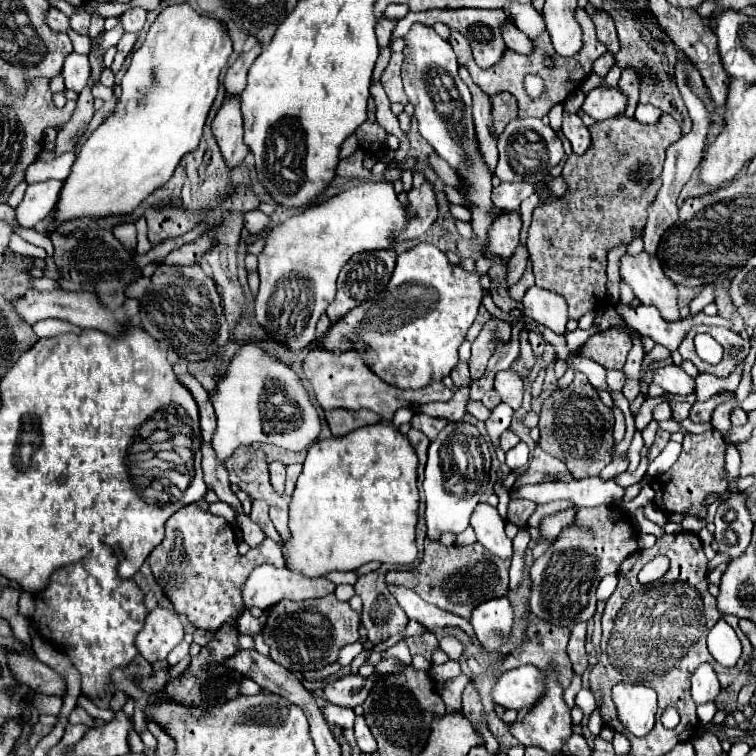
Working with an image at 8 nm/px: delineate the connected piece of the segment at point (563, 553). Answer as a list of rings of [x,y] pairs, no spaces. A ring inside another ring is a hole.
[[[598,505],[598,507],[590,507],[590,509],[578,509],[578,525],[576,529],[566,529],[564,535],[554,541],[546,553],[534,561],[532,569],[530,569],[530,609],[532,613],[548,623],[554,623],[558,627],[572,627],[580,621],[588,621],[594,611],[596,611],[596,587],[600,583],[600,579],[604,575],[610,573],[618,573],[620,563],[630,557],[636,549],[638,549],[638,531],[632,527],[630,517],[618,509],[616,505]]]

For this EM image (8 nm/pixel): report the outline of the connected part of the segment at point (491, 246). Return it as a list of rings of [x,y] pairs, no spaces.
[[[504,213],[498,219],[494,219],[486,239],[488,255],[510,259],[518,247],[520,229],[522,229],[522,221],[518,213]]]

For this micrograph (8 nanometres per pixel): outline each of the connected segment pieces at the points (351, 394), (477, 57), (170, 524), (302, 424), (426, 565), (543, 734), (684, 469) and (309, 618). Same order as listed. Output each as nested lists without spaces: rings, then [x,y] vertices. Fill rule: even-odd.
[[[316,347],[304,359],[304,373],[306,373],[308,381],[312,383],[316,401],[326,411],[332,411],[332,409],[350,409],[350,411],[370,409],[370,411],[378,413],[382,417],[382,421],[386,421],[386,423],[392,421],[394,413],[400,407],[412,407],[414,403],[424,405],[430,401],[448,401],[452,397],[452,391],[442,381],[432,381],[424,389],[392,387],[372,373],[372,369],[366,365],[364,357],[358,351],[332,353],[332,351],[324,351],[324,349]]]
[[[432,9],[432,11],[422,11],[422,13],[408,13],[406,17],[402,17],[394,29],[394,39],[398,37],[404,37],[408,33],[408,29],[414,25],[414,23],[424,23],[424,25],[434,25],[434,23],[444,23],[448,25],[450,29],[456,29],[460,31],[470,47],[472,47],[472,55],[474,55],[474,61],[482,67],[482,69],[488,69],[492,67],[494,63],[498,63],[498,59],[502,59],[502,51],[506,49],[504,45],[504,39],[502,39],[502,23],[506,23],[506,15],[502,9],[450,9],[450,11],[440,11],[440,9]]]
[[[190,503],[166,521],[164,541],[150,553],[148,563],[174,611],[186,615],[194,627],[216,631],[242,607],[238,587],[242,587],[246,575],[264,563],[282,567],[282,553],[276,541],[264,539],[246,555],[240,555],[232,525],[224,517],[200,509],[198,503]]]
[[[246,343],[234,353],[226,373],[216,381],[216,389],[210,391],[210,401],[216,409],[216,431],[212,437],[212,447],[216,449],[220,463],[224,463],[238,445],[252,443],[272,443],[288,451],[304,451],[318,439],[320,433],[318,411],[310,401],[298,373],[254,343]],[[284,391],[292,405],[288,413],[270,403],[272,393]]]
[[[426,539],[420,563],[406,571],[390,571],[386,575],[386,583],[408,587],[418,593],[426,603],[470,619],[472,609],[478,607],[478,603],[508,593],[508,569],[510,559],[498,559],[494,553],[486,551],[486,547],[482,547],[482,543],[478,541],[472,545],[444,547],[440,541]]]
[[[548,671],[548,673],[542,673],[542,677],[544,677],[544,683],[546,683],[546,695],[528,711],[526,721],[512,723],[508,727],[510,727],[512,735],[522,745],[536,745],[536,747],[542,747],[544,751],[554,755],[554,753],[560,753],[564,743],[570,739],[570,735],[572,735],[572,721],[570,721],[570,709],[568,709],[568,705],[562,699],[562,691],[564,689],[558,685],[556,673]]]
[[[712,429],[700,435],[686,433],[682,443],[682,453],[678,461],[662,475],[656,475],[650,485],[656,491],[654,505],[658,505],[660,511],[668,513],[684,513],[686,517],[706,517],[706,497],[708,495],[722,495],[726,487],[724,477],[724,457],[726,457],[726,443],[722,435]]]
[[[334,595],[308,601],[280,601],[270,607],[270,615],[264,625],[264,641],[270,647],[270,657],[282,667],[290,671],[314,671],[334,663],[344,645],[358,641],[358,625],[358,613]]]

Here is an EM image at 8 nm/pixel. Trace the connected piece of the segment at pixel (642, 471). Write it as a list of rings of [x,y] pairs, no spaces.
[[[643,447],[641,451],[640,465],[635,472],[630,473],[628,471],[625,471],[621,473],[620,475],[616,476],[615,482],[619,486],[626,489],[627,487],[634,485],[641,481],[643,476],[647,473],[647,469],[649,465],[649,461],[647,458],[648,452],[649,452],[649,449],[647,449],[646,447]]]

